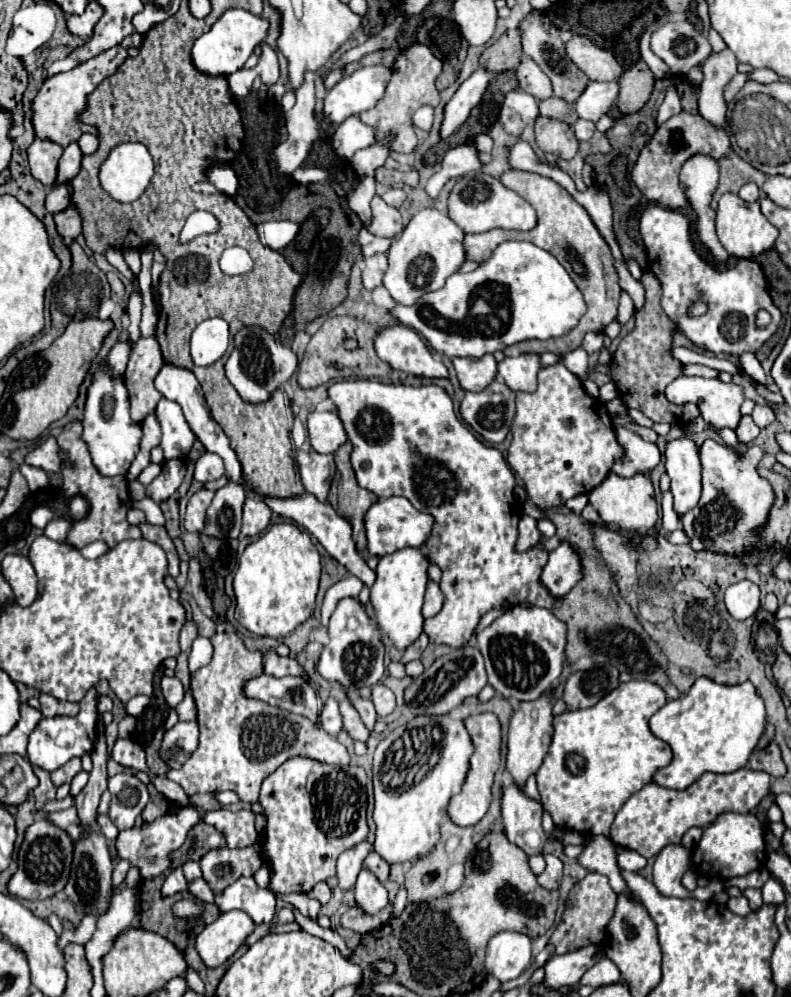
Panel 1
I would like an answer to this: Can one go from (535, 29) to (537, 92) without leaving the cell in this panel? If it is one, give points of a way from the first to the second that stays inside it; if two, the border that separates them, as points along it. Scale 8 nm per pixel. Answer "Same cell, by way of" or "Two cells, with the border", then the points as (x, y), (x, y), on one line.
Two cells, with the border (523, 55), (532, 58), (540, 66), (542, 72), (548, 76), (552, 83), (553, 95)

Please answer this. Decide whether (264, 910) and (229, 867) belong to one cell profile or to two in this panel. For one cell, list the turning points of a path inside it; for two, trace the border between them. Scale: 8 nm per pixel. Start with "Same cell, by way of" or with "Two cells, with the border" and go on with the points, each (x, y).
Two cells, with the border (215, 895), (220, 895), (228, 886), (231, 886), (243, 875), (253, 877)

